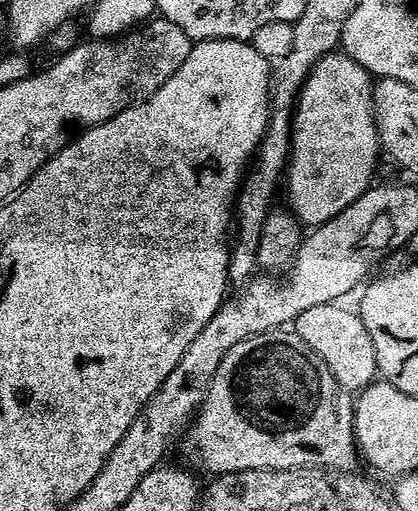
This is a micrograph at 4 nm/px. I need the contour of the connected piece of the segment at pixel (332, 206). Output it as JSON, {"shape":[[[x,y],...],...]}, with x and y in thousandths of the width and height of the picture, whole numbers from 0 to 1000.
{"shape":[[[823,102],[773,106],[742,133],[742,145],[722,162],[708,205],[699,217],[694,305],[679,333],[689,409],[715,436],[749,446],[801,427],[823,407],[844,403],[871,374],[885,370],[895,321],[909,303],[902,245],[895,239],[888,192],[890,149],[852,117]]]}

